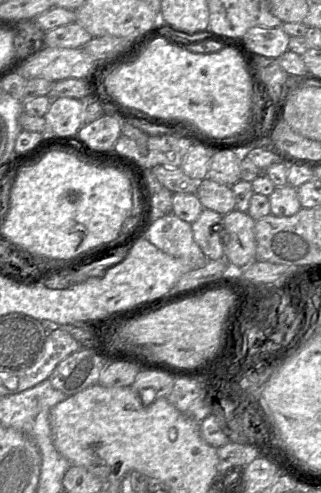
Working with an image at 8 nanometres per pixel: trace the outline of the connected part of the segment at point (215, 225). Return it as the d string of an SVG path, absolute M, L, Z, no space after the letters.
M210 209L202 210L191 224L193 237L208 260L224 258L221 224L223 215Z

